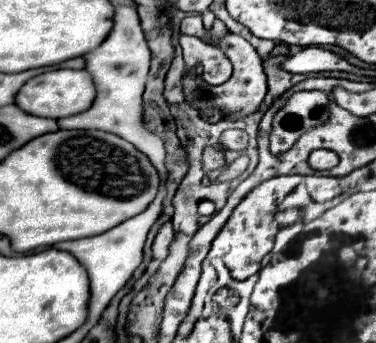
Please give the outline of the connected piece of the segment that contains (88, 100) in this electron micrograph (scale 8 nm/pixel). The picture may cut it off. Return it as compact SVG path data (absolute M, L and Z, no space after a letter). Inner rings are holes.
M49 70L45 74L39 74L31 78L19 92L17 92L17 106L25 112L31 112L33 116L43 118L67 118L79 112L85 112L91 108L93 100L97 96L93 78L85 70Z

